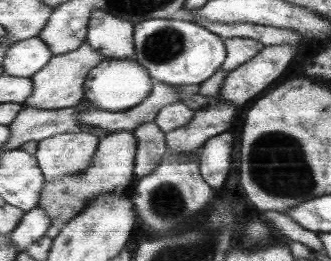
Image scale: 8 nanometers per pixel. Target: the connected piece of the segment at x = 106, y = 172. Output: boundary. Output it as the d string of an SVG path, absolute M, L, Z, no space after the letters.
M123 131L107 136L101 142L100 151L96 154L91 168L84 170L84 173L77 177L63 176L50 183L47 182L41 195L40 206L53 217L54 224L62 230L80 213L85 212L85 209L102 194L122 191L130 186L136 174L138 150L139 139L133 131Z

